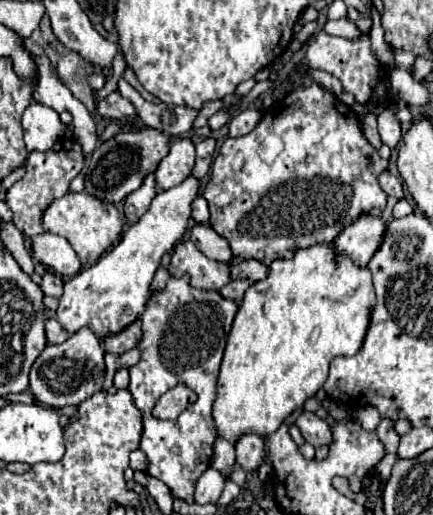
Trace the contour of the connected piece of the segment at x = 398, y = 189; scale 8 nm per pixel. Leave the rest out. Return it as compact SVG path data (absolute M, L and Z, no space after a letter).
M390 172L380 174L380 186L382 186L382 190L384 190L386 194L396 196L398 200L402 200L402 198L404 198L404 188L402 188L402 182L400 182L396 176L392 176Z

